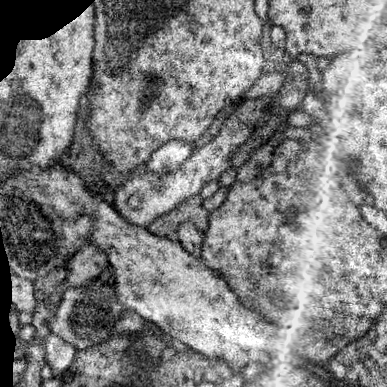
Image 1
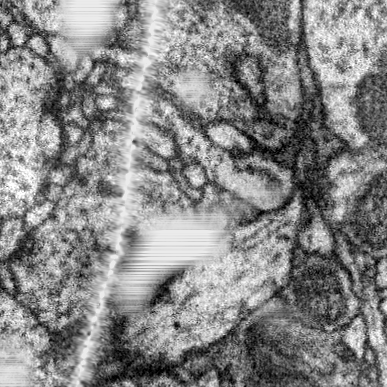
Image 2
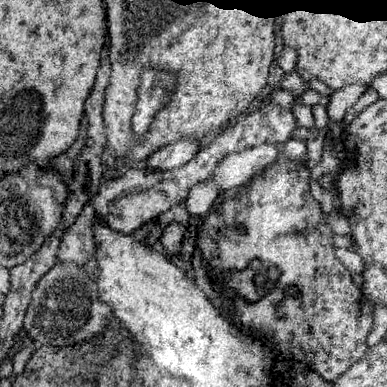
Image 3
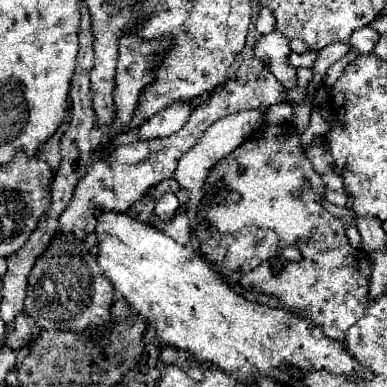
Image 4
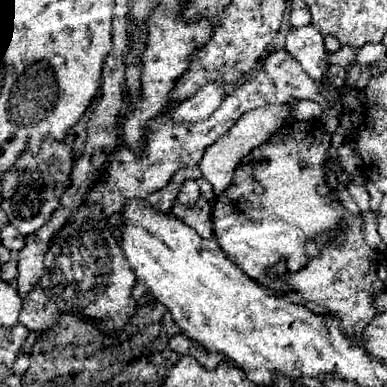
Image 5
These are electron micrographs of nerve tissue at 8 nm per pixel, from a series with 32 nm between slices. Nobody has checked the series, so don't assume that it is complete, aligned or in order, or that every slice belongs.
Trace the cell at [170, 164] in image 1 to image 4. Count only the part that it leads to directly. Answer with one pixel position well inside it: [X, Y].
[166, 123]

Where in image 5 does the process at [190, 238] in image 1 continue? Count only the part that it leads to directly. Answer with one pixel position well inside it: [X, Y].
[189, 195]

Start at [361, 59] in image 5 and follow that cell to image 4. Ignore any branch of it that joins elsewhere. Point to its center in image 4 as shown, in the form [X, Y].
[332, 54]

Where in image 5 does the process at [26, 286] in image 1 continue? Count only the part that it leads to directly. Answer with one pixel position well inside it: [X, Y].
[9, 237]

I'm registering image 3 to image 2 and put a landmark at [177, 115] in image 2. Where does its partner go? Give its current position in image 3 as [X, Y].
[221, 141]

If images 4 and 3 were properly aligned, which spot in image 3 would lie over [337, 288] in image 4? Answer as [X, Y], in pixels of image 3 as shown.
[335, 331]

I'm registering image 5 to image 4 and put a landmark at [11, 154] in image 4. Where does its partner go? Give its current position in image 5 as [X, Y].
[38, 132]

